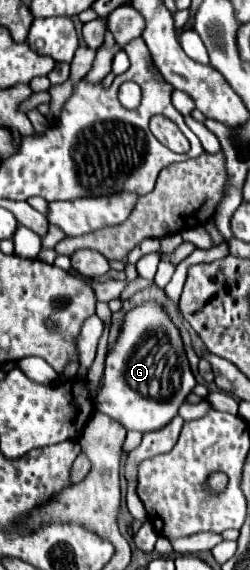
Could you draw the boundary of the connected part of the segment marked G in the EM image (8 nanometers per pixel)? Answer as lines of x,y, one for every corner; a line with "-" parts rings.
146,302
130,310
118,342
106,356
104,388
96,398
98,410
118,420
126,430
154,432
172,422
194,386
196,380
190,372
180,334
160,304

